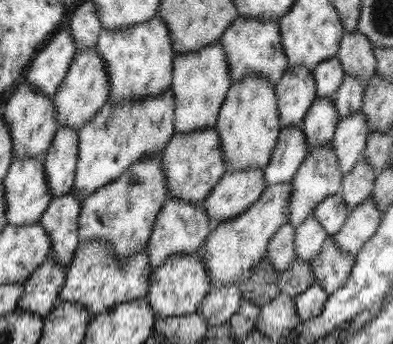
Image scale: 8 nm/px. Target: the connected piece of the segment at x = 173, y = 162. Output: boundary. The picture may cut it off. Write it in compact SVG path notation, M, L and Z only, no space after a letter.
M210 127L192 133L174 132L171 140L161 151L161 167L170 197L176 197L186 203L202 203L227 171L217 130Z

